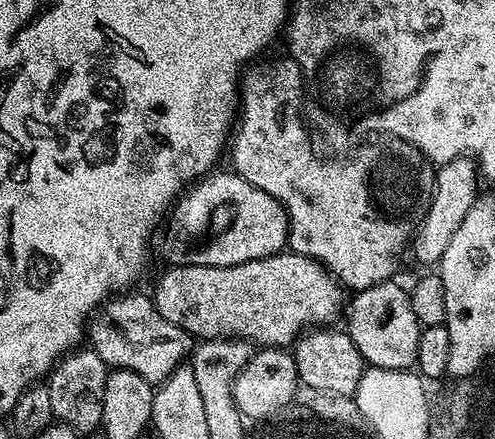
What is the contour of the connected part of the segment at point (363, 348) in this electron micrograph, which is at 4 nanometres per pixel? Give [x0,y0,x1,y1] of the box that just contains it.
[345,281,421,371]

